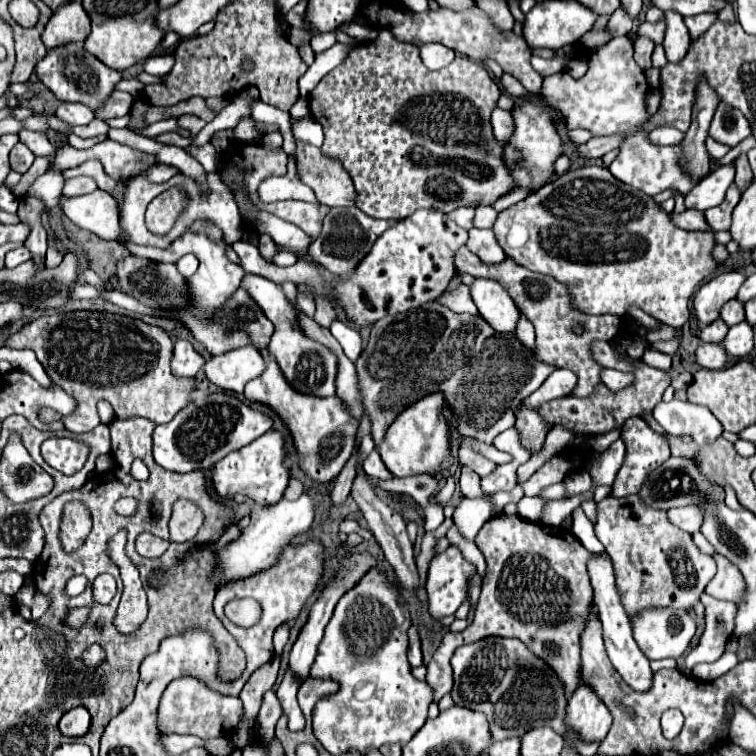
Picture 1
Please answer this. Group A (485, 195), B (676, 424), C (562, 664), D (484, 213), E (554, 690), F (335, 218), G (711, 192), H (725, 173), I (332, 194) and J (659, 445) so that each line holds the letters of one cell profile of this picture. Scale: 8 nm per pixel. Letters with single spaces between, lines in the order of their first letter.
A
B
C
D
E
F
G H
I
J

